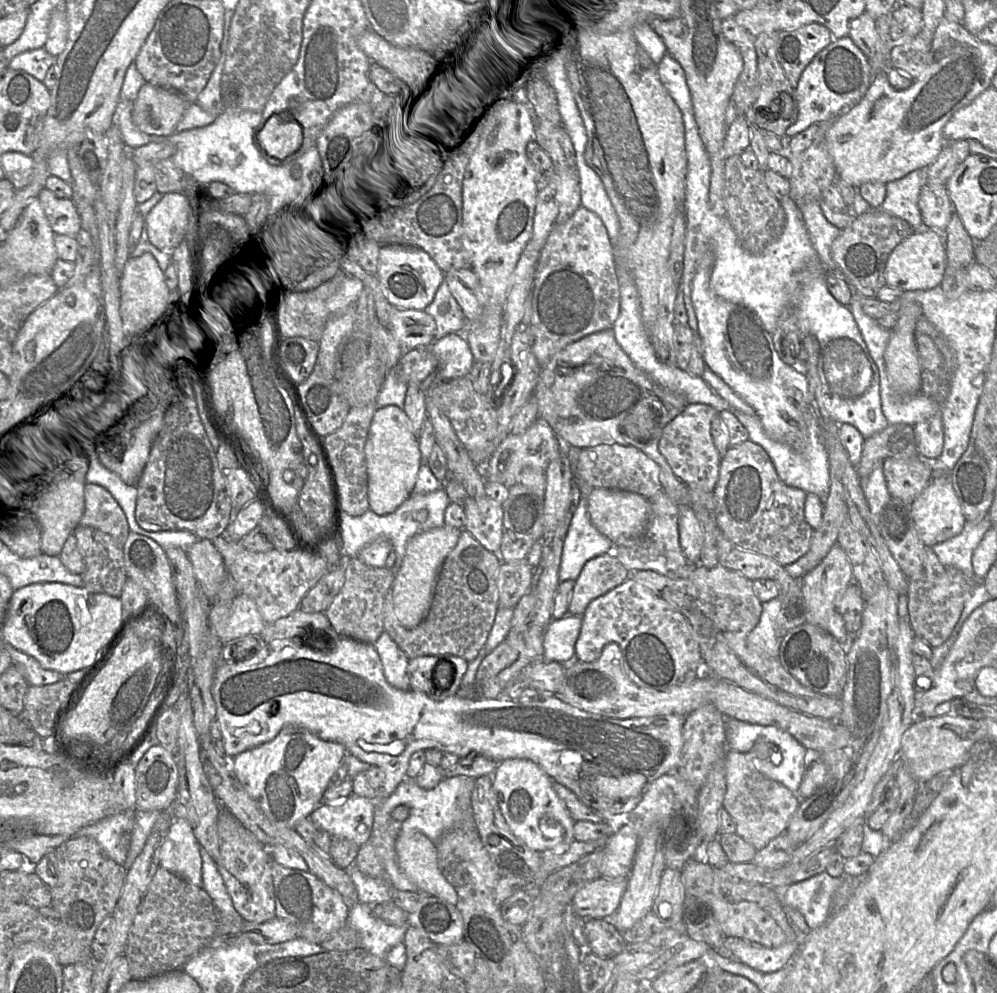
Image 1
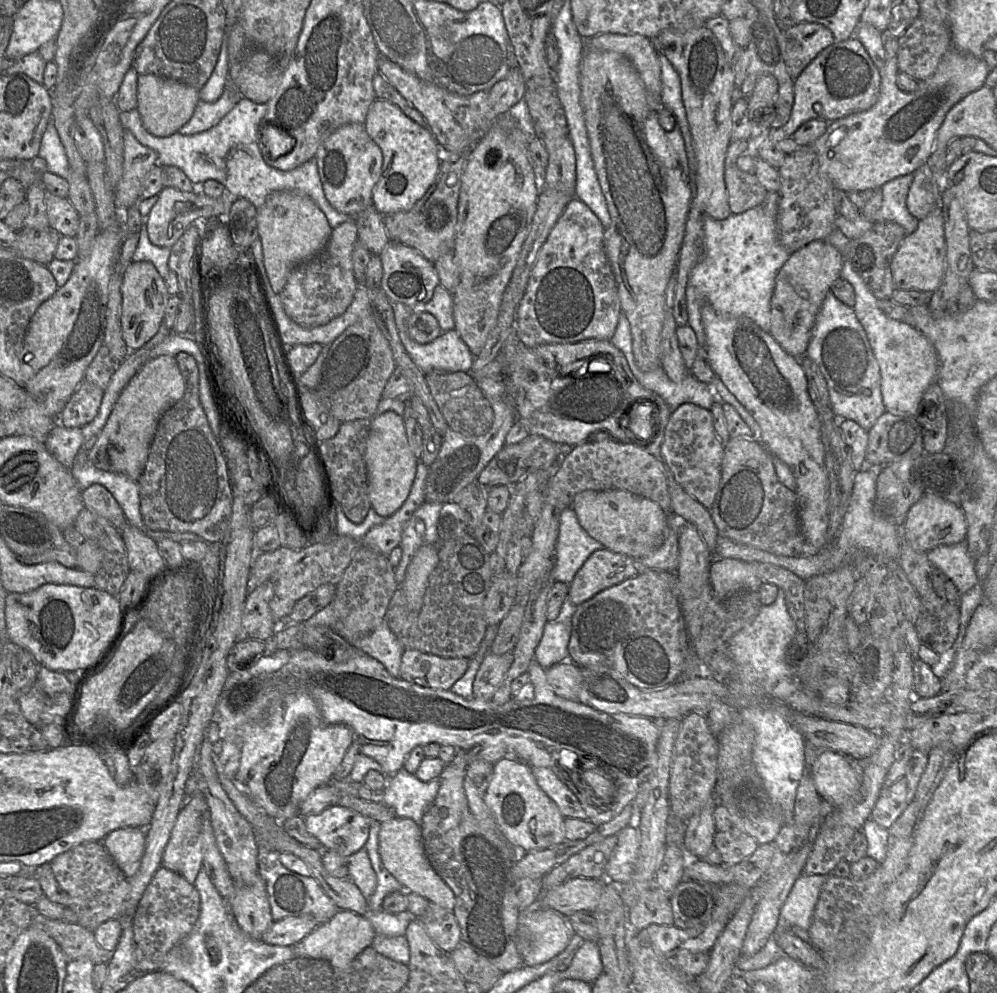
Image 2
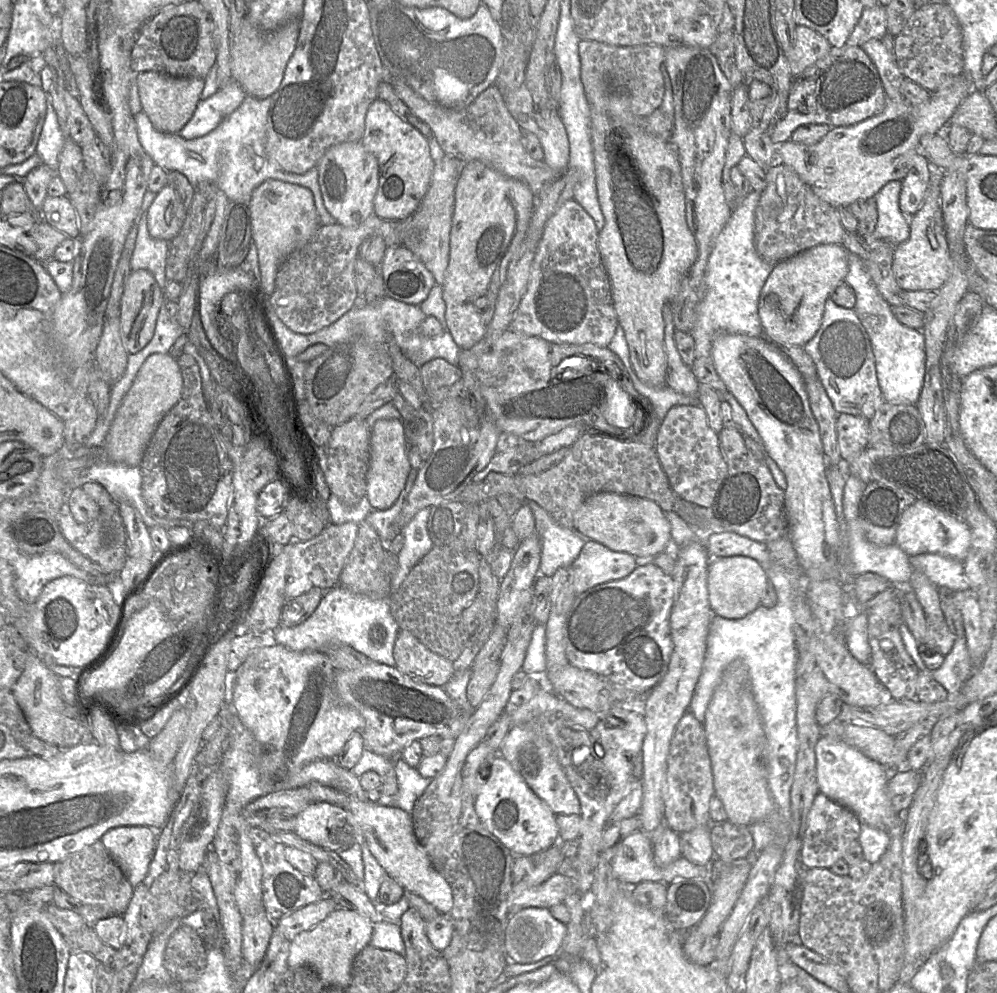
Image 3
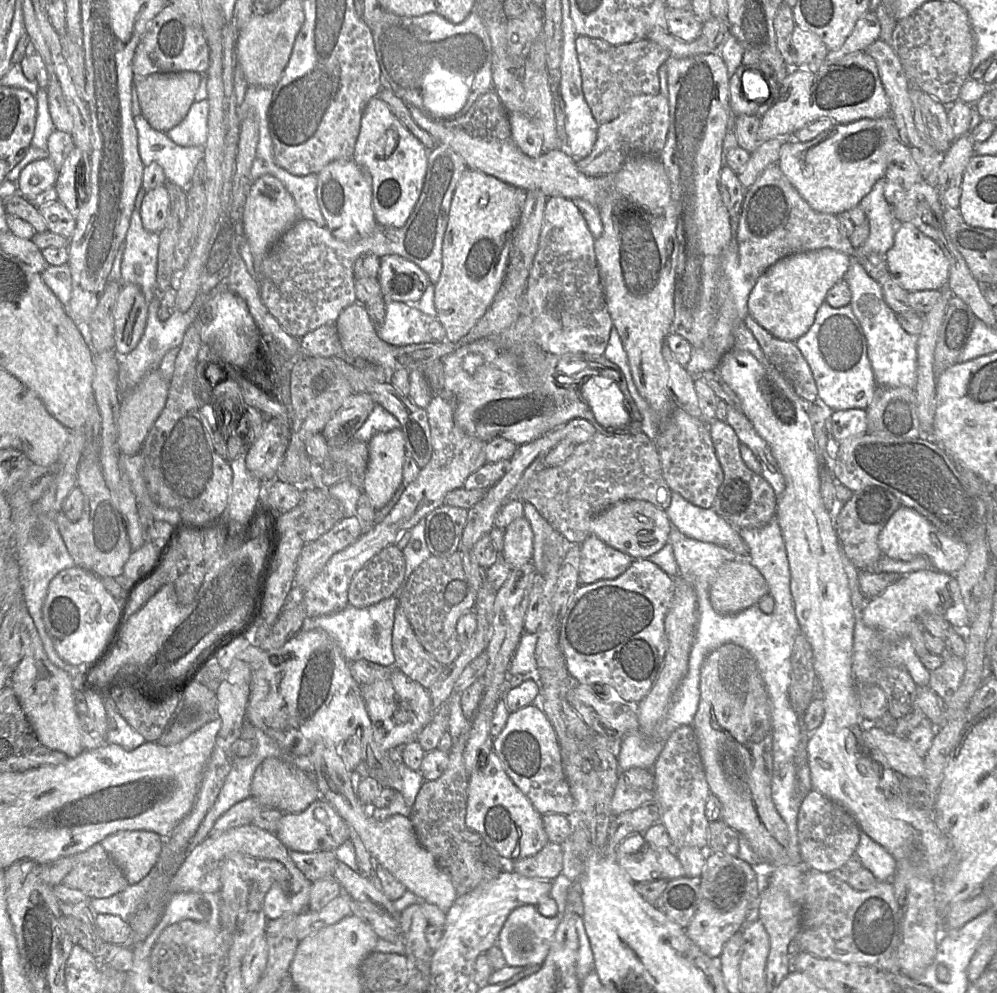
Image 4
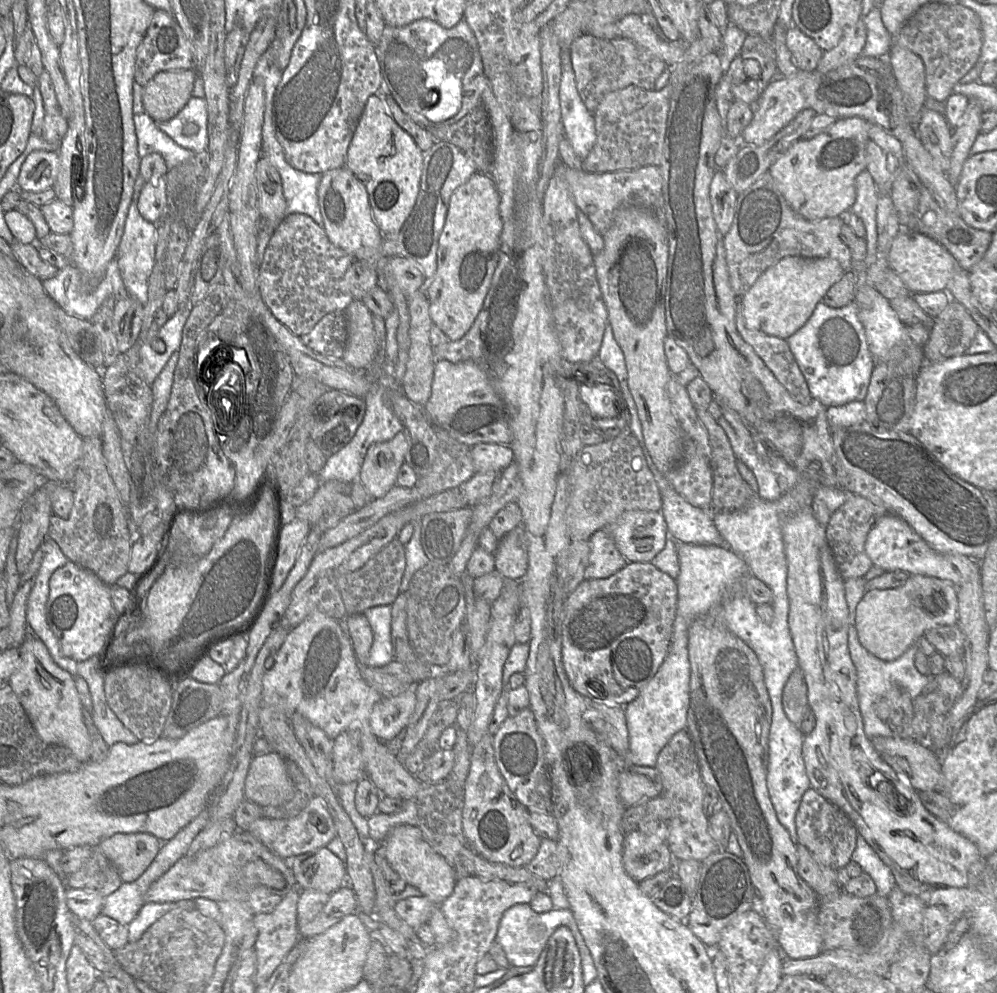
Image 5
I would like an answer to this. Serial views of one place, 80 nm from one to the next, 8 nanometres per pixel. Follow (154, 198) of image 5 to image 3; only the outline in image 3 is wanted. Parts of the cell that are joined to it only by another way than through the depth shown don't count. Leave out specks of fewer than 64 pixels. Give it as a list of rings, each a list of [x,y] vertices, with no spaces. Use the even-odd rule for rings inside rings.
[[[166,184],[147,211],[147,229],[151,237],[170,242],[180,232],[187,207],[176,191]]]

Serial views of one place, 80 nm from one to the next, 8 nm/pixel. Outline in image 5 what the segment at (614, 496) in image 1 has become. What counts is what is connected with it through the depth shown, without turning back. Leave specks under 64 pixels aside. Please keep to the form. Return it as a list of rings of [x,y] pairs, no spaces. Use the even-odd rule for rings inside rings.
[[[630,510],[604,528],[610,532],[617,549],[628,562],[650,562],[661,552],[670,537],[660,511]]]

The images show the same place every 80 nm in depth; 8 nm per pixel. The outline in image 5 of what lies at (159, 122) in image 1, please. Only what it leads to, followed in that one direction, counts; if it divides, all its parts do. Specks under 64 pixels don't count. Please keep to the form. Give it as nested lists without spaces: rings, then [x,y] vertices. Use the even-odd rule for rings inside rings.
[[[193,69],[156,74],[143,87],[142,101],[145,113],[155,122],[174,118],[192,97],[197,76]]]

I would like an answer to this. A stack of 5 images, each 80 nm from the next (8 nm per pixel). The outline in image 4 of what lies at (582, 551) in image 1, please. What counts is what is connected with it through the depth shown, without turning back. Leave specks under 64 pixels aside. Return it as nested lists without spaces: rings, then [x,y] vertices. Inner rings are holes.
[[[524,502],[523,508],[524,516],[529,520],[534,535],[532,562],[537,572],[542,571],[544,569],[543,554],[546,544],[548,546],[565,546],[565,550],[569,550],[573,544],[557,532],[532,503]]]

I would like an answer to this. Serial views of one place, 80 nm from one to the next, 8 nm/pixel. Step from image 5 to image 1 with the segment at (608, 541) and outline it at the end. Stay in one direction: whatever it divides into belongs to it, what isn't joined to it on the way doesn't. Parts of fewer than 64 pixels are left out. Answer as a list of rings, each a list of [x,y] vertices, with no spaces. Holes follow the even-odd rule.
[[[613,552],[590,559],[575,580],[568,612],[575,616],[582,615],[594,599],[623,583],[630,574]]]

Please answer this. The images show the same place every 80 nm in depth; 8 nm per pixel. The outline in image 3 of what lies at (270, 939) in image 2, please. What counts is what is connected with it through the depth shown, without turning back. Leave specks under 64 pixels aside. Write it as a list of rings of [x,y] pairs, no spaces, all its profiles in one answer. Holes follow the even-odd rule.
[[[325,896],[320,901],[306,905],[275,922],[277,929],[287,940],[307,931],[323,921],[338,907],[332,898]]]

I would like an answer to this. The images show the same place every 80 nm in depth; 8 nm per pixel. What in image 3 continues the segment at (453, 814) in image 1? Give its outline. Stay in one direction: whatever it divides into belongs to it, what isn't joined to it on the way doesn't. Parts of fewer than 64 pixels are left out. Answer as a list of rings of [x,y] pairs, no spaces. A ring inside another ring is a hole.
[[[392,758],[396,764],[398,801],[396,807],[411,814],[418,798],[423,794],[432,779],[424,778],[416,768],[411,768],[403,758]]]

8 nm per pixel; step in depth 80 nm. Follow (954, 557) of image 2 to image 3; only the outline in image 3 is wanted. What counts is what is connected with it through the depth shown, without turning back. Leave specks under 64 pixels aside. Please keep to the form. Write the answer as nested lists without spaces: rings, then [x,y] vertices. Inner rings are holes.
[[[924,553],[910,557],[909,563],[913,570],[925,574],[937,587],[951,592],[970,589],[963,561],[935,553]]]

